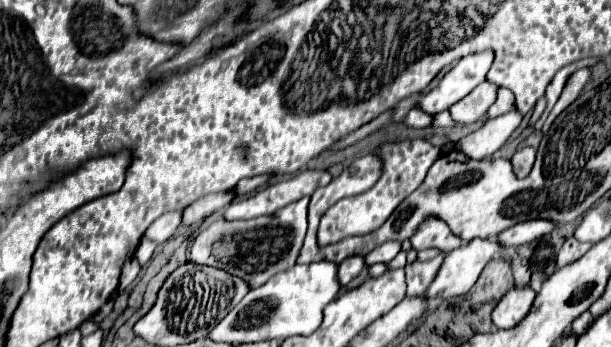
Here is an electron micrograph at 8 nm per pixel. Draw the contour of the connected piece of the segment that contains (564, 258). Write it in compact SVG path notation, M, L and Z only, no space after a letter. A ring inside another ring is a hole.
M569 238L569 240L563 244L563 248L561 248L559 256L557 256L557 266L563 268L563 266L571 264L573 260L579 260L587 250L589 250L589 244L581 244L581 242L577 242L575 238Z

